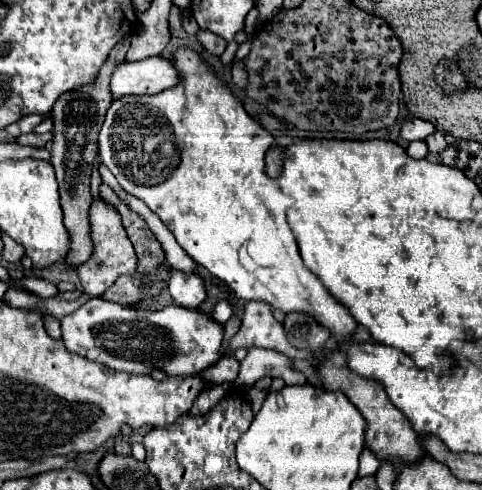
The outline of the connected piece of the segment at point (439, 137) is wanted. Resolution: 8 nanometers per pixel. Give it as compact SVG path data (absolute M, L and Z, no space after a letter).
M435 130L435 134L429 134L429 138L425 138L425 142L427 142L427 146L429 146L429 154L431 154L433 158L435 158L441 150L447 148L445 136L443 136L443 132L439 132L439 130Z

